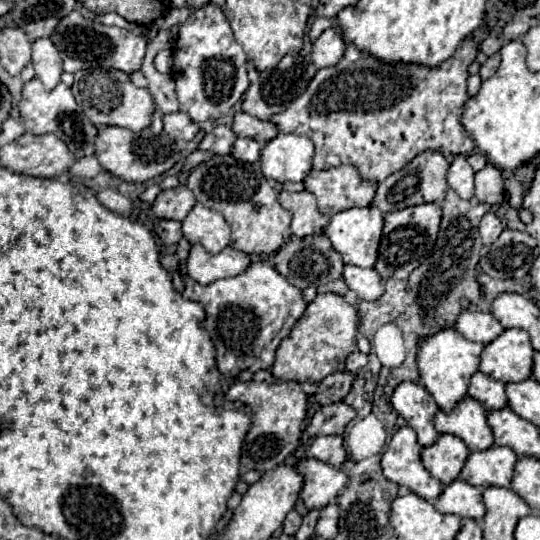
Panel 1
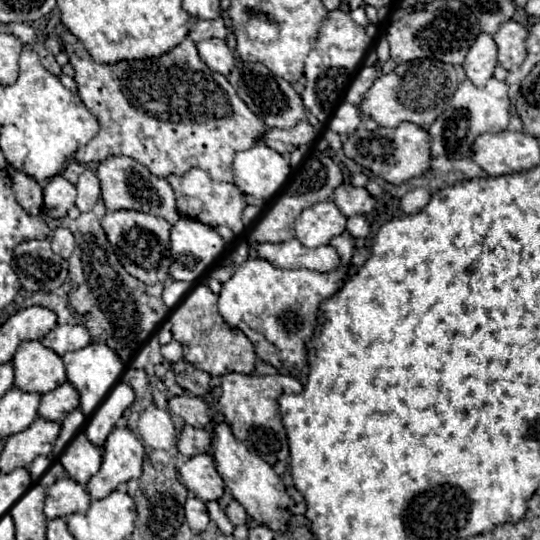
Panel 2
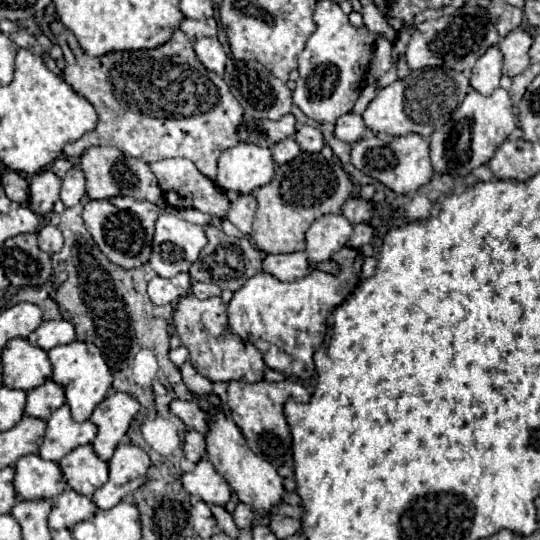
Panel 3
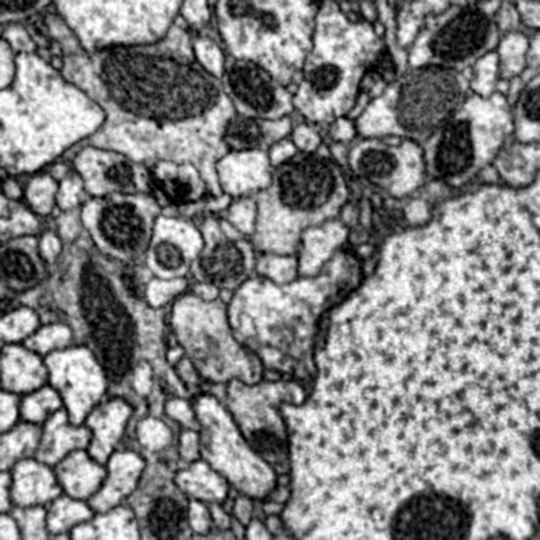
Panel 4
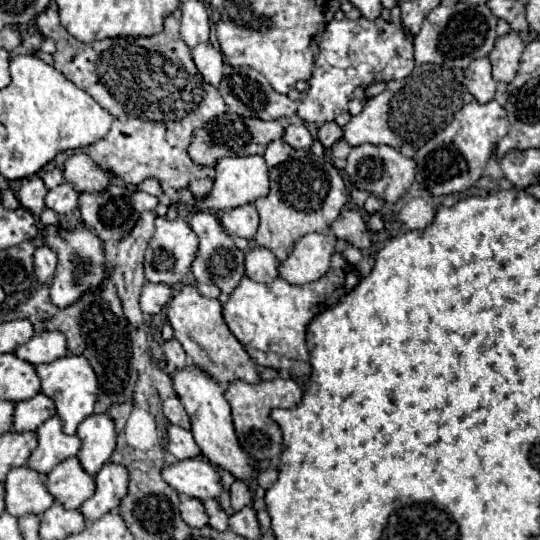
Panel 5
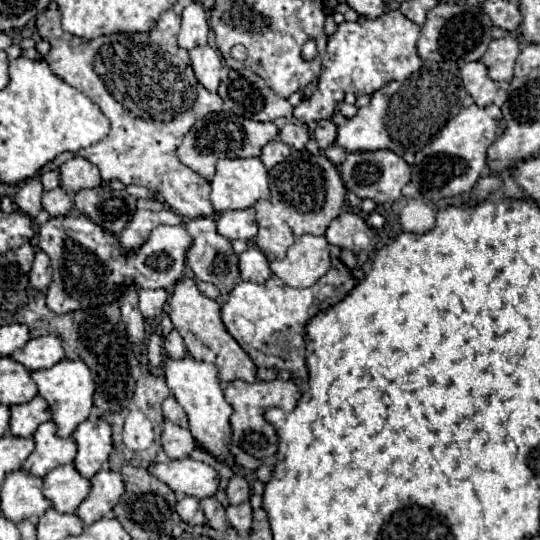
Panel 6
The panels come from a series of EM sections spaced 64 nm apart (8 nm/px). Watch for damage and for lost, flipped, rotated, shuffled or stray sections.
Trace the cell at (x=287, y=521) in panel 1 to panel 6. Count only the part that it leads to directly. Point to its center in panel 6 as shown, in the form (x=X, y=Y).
(x=238, y=492)

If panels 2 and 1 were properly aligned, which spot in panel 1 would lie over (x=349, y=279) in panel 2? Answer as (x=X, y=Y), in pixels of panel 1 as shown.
(x=179, y=287)

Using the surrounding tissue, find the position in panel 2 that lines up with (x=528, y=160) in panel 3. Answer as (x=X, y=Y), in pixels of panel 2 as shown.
(x=524, y=157)

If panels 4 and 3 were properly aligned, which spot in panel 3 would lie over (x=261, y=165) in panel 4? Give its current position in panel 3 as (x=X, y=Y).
(x=261, y=165)

